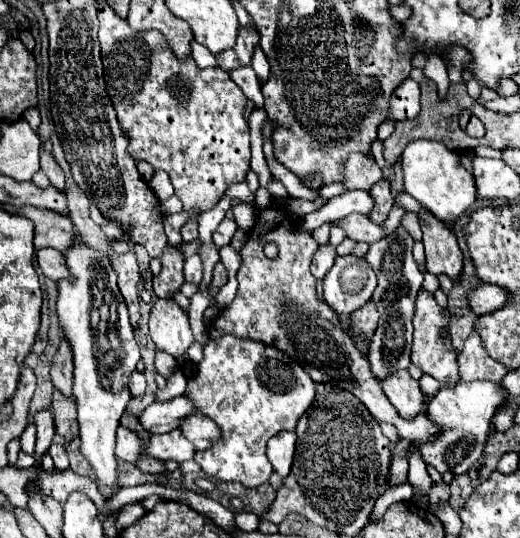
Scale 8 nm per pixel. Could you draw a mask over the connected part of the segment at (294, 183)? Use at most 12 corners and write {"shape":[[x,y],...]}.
{"shape":[[271,140],[263,152],[273,178],[286,187],[290,197],[318,198],[275,159]]}

